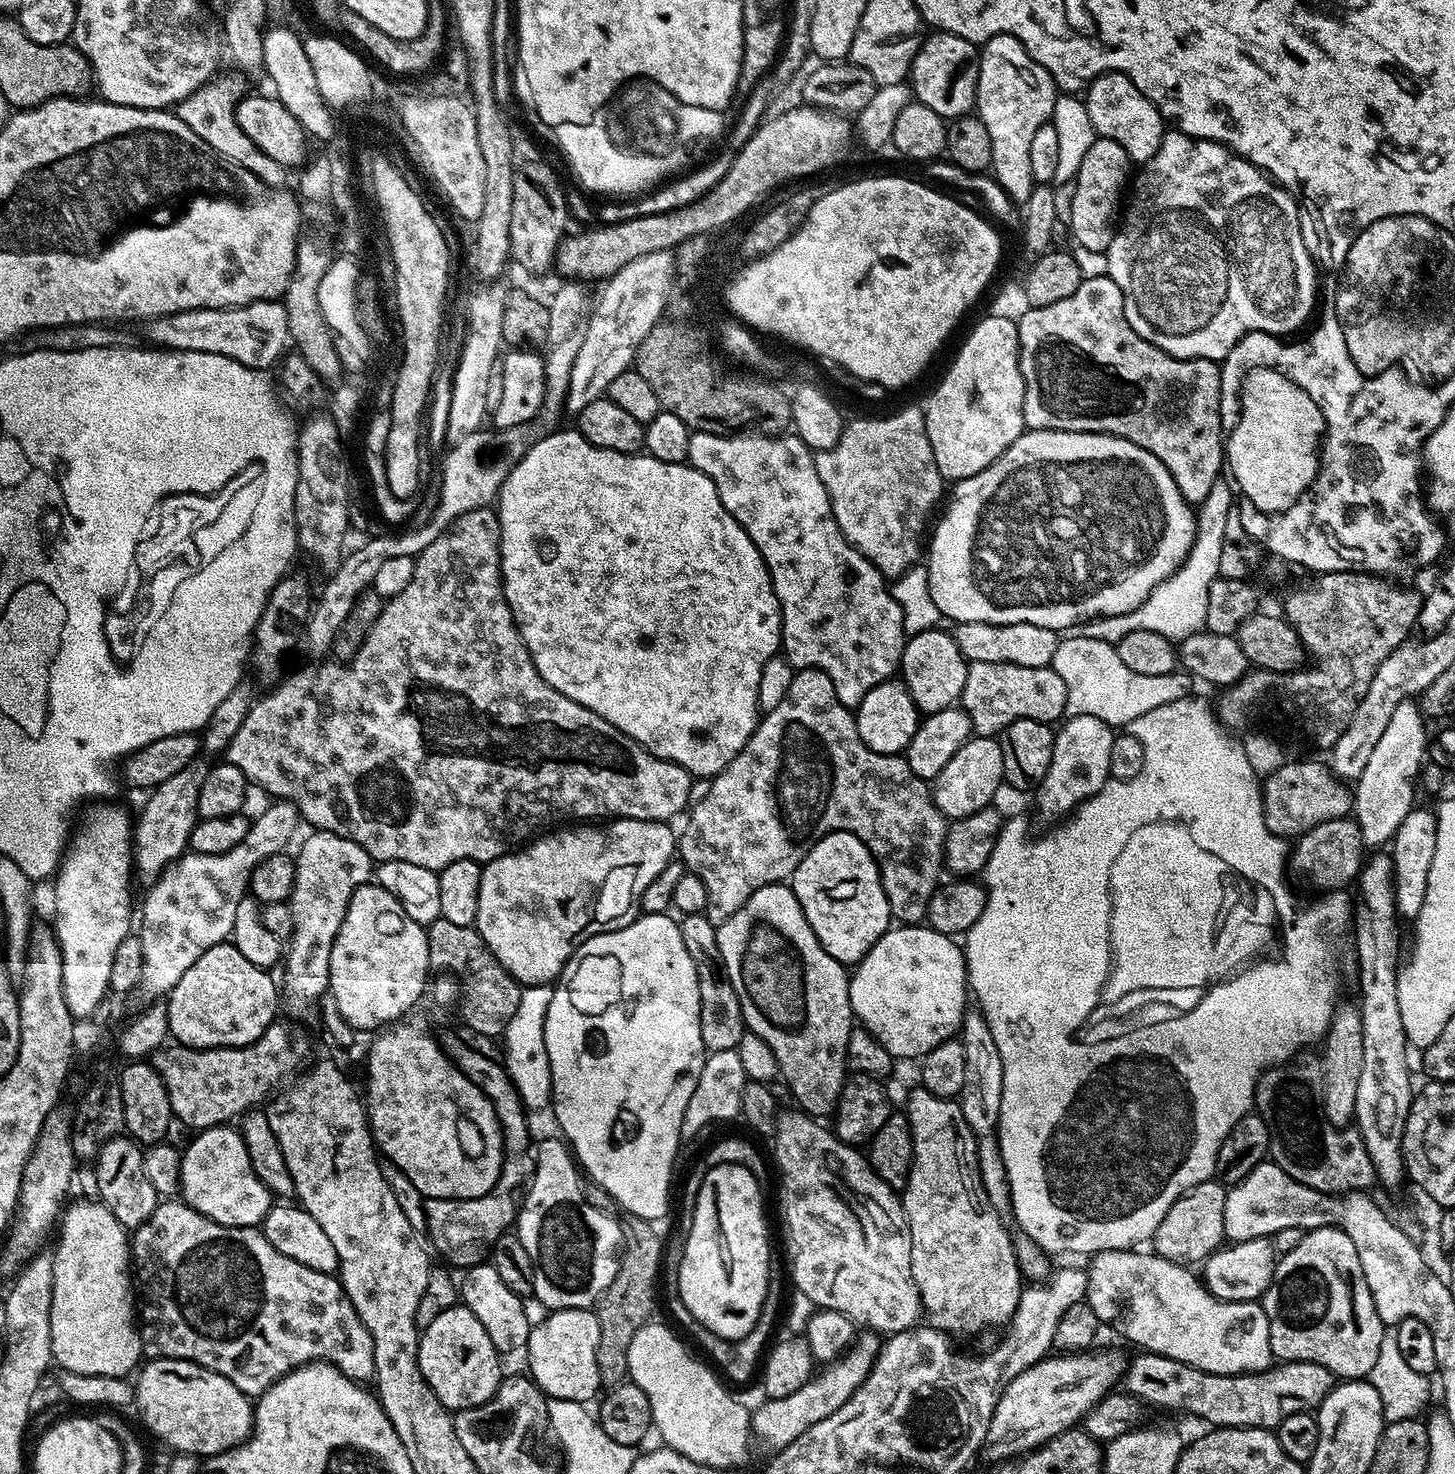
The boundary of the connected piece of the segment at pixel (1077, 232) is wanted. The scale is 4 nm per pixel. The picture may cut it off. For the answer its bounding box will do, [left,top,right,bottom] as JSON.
[1066,137,1130,253]

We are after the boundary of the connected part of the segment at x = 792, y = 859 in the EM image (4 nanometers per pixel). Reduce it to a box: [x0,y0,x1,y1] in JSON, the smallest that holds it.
[678,668,949,926]

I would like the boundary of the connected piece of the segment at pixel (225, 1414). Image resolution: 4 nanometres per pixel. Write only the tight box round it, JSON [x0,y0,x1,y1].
[134,1358,254,1458]

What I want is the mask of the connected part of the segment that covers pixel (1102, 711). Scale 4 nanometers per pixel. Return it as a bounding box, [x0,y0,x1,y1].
[1050,636,1194,728]

